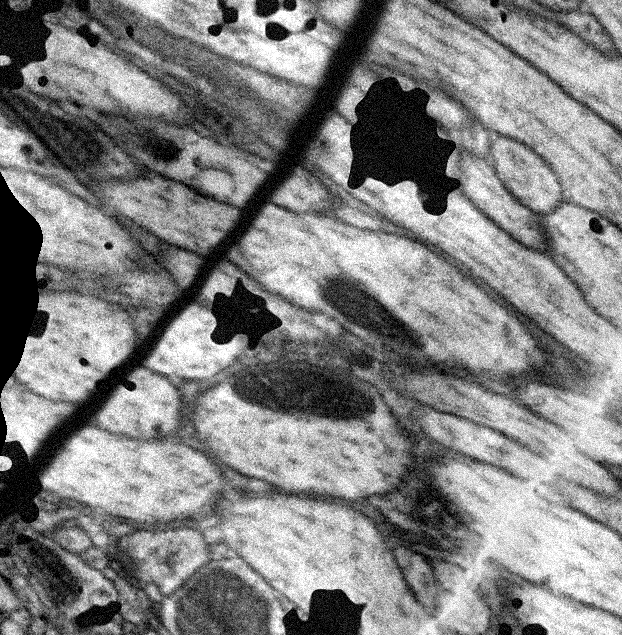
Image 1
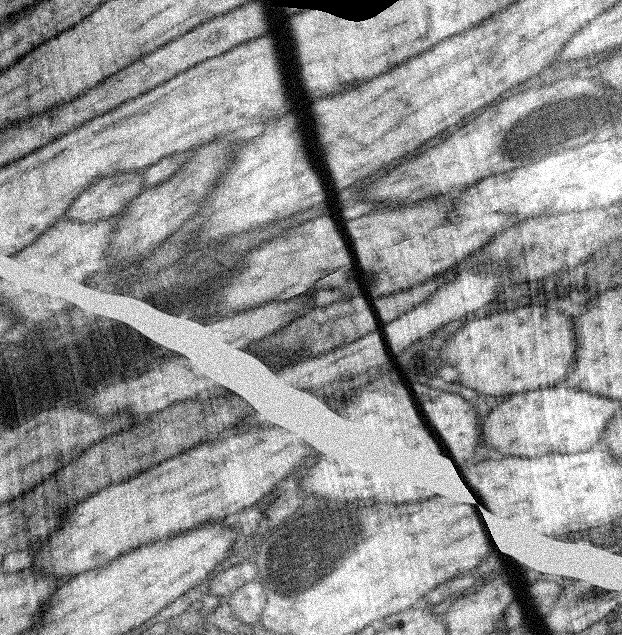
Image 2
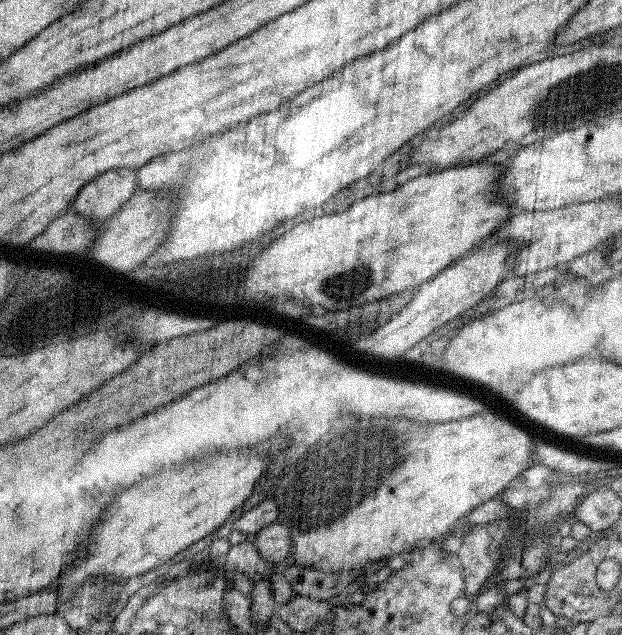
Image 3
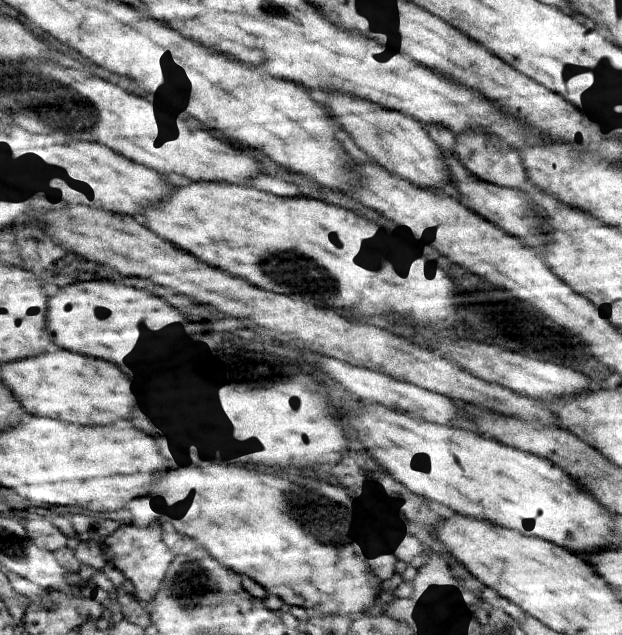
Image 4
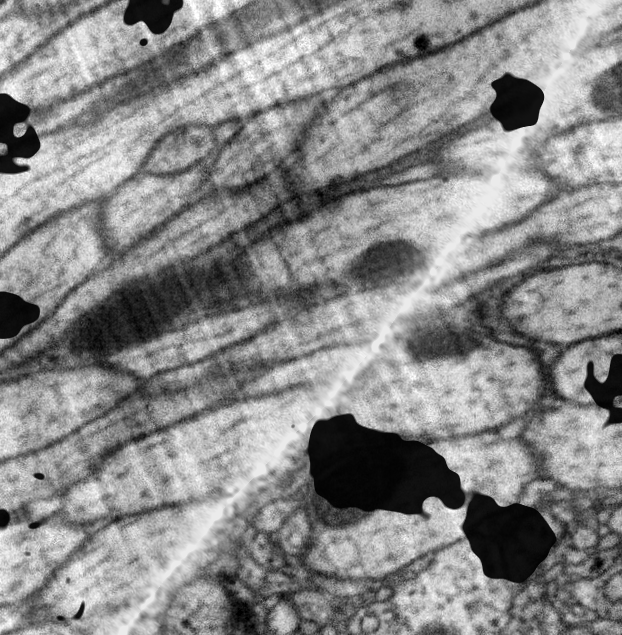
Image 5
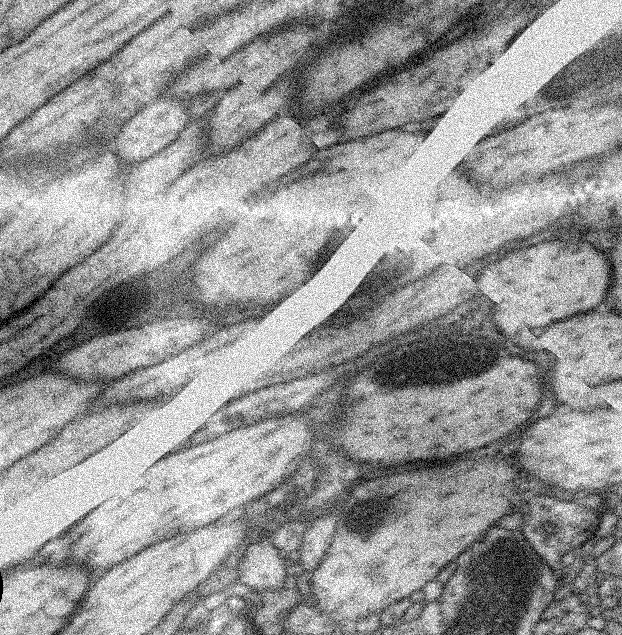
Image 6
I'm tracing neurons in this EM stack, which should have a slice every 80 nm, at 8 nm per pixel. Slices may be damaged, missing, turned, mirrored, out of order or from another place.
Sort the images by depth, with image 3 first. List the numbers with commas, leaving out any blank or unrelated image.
3, 2, 5, 4, 6, 1

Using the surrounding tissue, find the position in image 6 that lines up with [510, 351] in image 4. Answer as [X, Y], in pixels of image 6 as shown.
[154, 321]

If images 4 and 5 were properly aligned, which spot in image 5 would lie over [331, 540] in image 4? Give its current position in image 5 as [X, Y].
[341, 514]

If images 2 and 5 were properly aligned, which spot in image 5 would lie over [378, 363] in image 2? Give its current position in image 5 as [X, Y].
[416, 325]

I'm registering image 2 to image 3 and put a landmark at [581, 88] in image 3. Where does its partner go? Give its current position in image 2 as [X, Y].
[561, 113]

